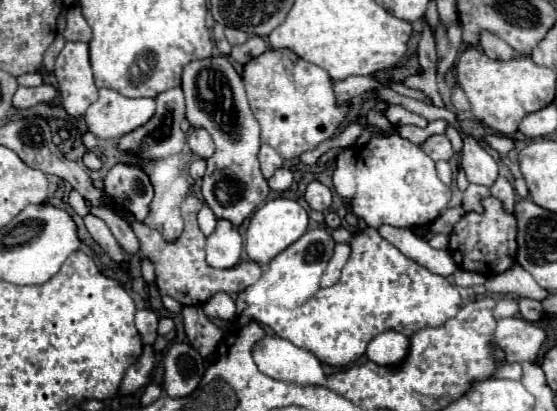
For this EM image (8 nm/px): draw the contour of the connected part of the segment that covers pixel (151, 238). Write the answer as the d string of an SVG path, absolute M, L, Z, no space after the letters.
M186 196L182 202L182 216L184 216L184 230L180 234L180 238L176 238L174 242L166 242L162 238L162 234L148 234L154 228L144 226L142 222L136 222L132 214L122 214L128 218L128 222L132 222L132 228L140 240L140 256L148 258L154 264L156 270L156 284L160 294L168 294L174 300L178 300L182 306L202 306L206 300L210 300L216 292L228 292L228 294L236 294L246 290L248 286L252 286L254 282L260 280L262 270L256 262L248 262L242 260L236 264L236 268L212 268L206 262L206 254L204 254L204 244L206 244L206 236L200 232L198 228L198 210L202 208L202 200L198 200L196 196Z

